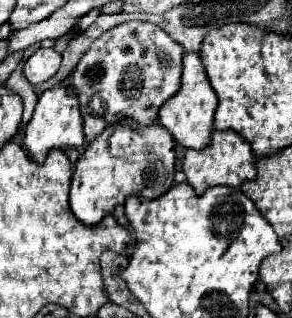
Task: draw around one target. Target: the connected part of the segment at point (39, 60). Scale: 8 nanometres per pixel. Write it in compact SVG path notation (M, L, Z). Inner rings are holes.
M40 47L34 55L30 55L24 61L24 77L28 79L30 85L42 85L44 81L48 81L50 77L54 77L54 73L60 67L60 53L56 53L54 49L44 49Z

